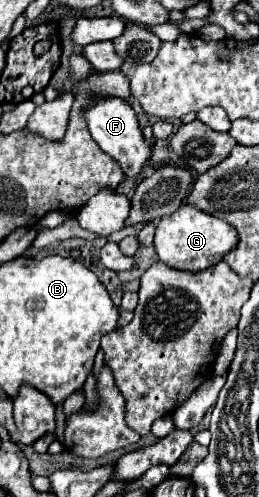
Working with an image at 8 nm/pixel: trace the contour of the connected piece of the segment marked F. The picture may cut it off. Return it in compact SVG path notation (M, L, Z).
M104 98L104 100L96 100L86 110L84 116L86 116L86 122L88 122L94 142L100 146L100 150L104 154L108 154L110 158L114 158L118 162L124 176L136 178L138 174L142 174L146 162L152 156L152 144L144 140L136 112L132 110L132 106L128 102L120 102L120 98Z

